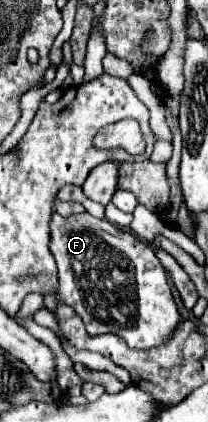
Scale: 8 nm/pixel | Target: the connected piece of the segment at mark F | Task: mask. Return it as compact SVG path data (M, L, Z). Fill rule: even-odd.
M89 212L71 216L71 218L61 218L59 214L53 214L49 250L59 270L57 290L53 294L45 294L45 308L51 314L55 314L59 304L67 304L81 316L89 336L117 334L125 338L127 346L135 350L147 350L147 348L161 346L163 342L171 338L171 334L179 326L181 316L171 296L171 286L169 286L165 268L161 266L153 248L141 242L139 238L135 238L131 232L123 228L115 228L107 220L99 220L91 216Z

